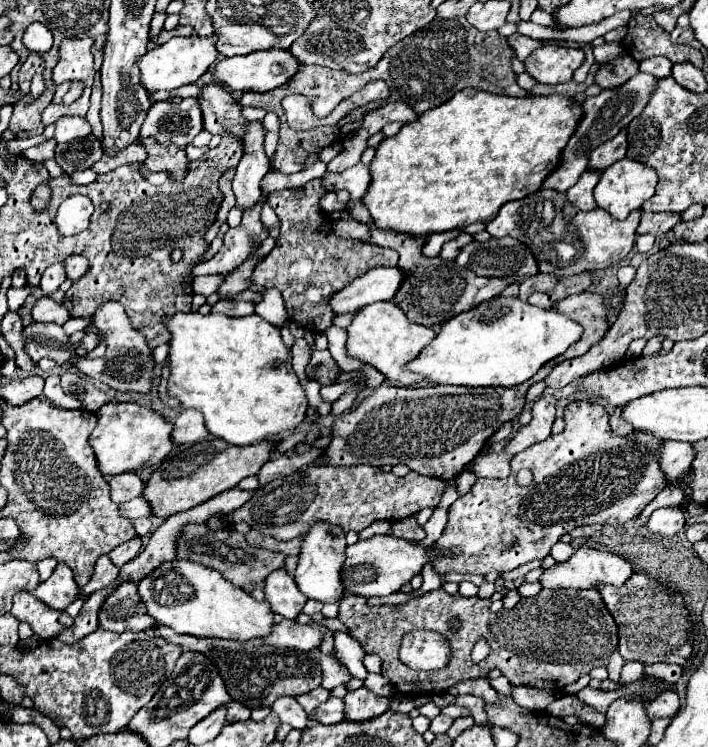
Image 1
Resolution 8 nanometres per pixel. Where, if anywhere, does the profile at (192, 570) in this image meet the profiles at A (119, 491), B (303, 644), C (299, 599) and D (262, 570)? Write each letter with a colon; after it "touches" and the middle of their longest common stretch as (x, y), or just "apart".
A: apart
B: touches (268, 632)
C: touches (270, 606)
D: touches (211, 567)

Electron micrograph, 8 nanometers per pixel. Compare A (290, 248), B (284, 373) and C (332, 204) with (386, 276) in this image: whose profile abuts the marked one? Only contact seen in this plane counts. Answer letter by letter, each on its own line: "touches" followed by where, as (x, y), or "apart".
A: touches (352, 281)
B: apart
C: apart

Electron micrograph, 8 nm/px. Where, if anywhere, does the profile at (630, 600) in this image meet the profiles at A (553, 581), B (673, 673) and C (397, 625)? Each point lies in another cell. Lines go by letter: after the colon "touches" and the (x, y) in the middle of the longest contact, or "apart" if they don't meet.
A: touches (616, 586)
B: touches (665, 662)
C: touches (610, 615)

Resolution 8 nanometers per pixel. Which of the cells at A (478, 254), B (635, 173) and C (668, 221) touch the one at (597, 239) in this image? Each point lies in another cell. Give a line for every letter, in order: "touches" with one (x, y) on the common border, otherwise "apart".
A: touches (523, 244)
B: touches (612, 216)
C: touches (638, 222)

